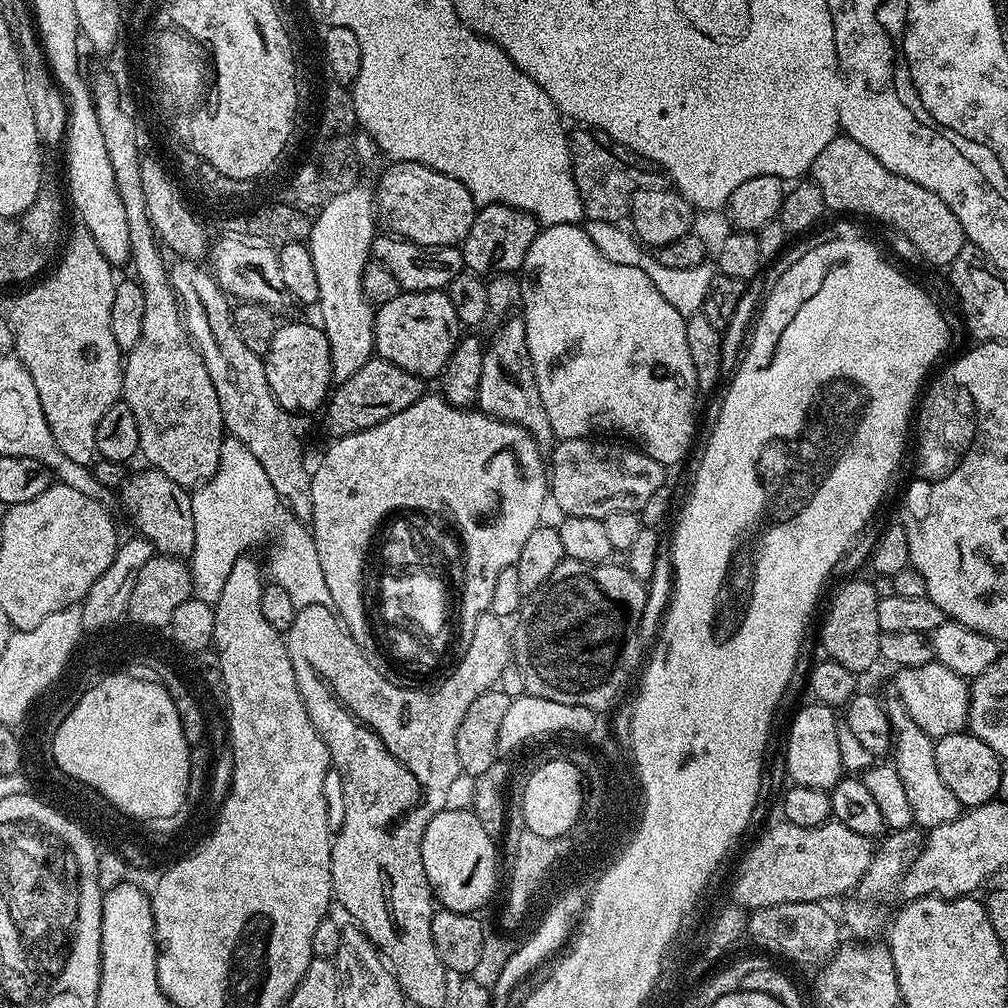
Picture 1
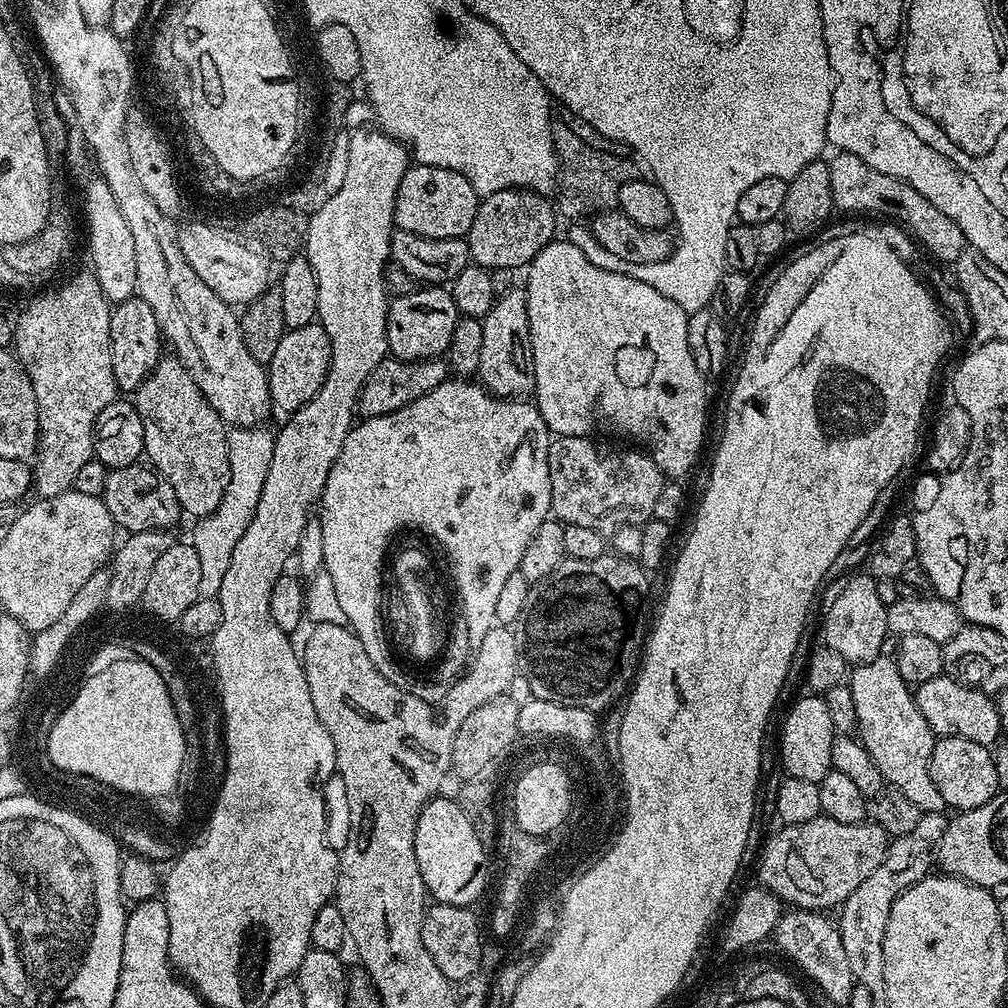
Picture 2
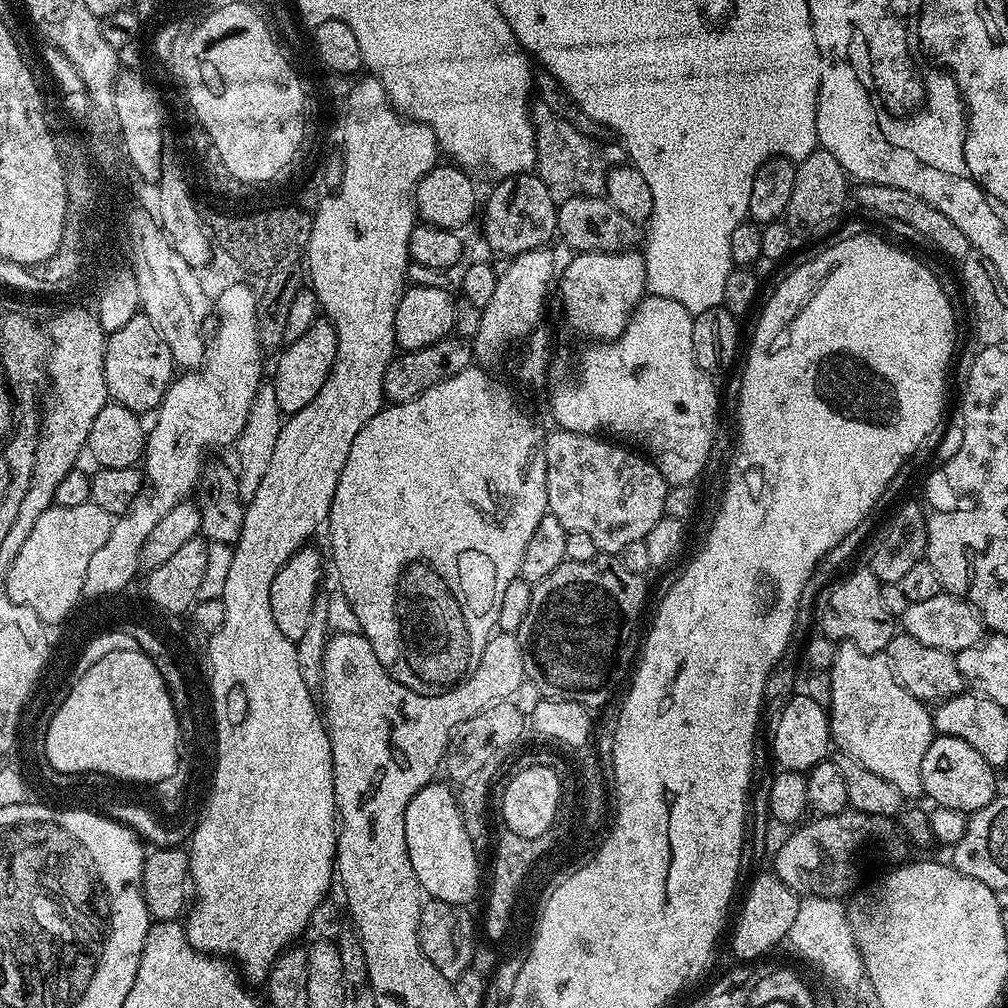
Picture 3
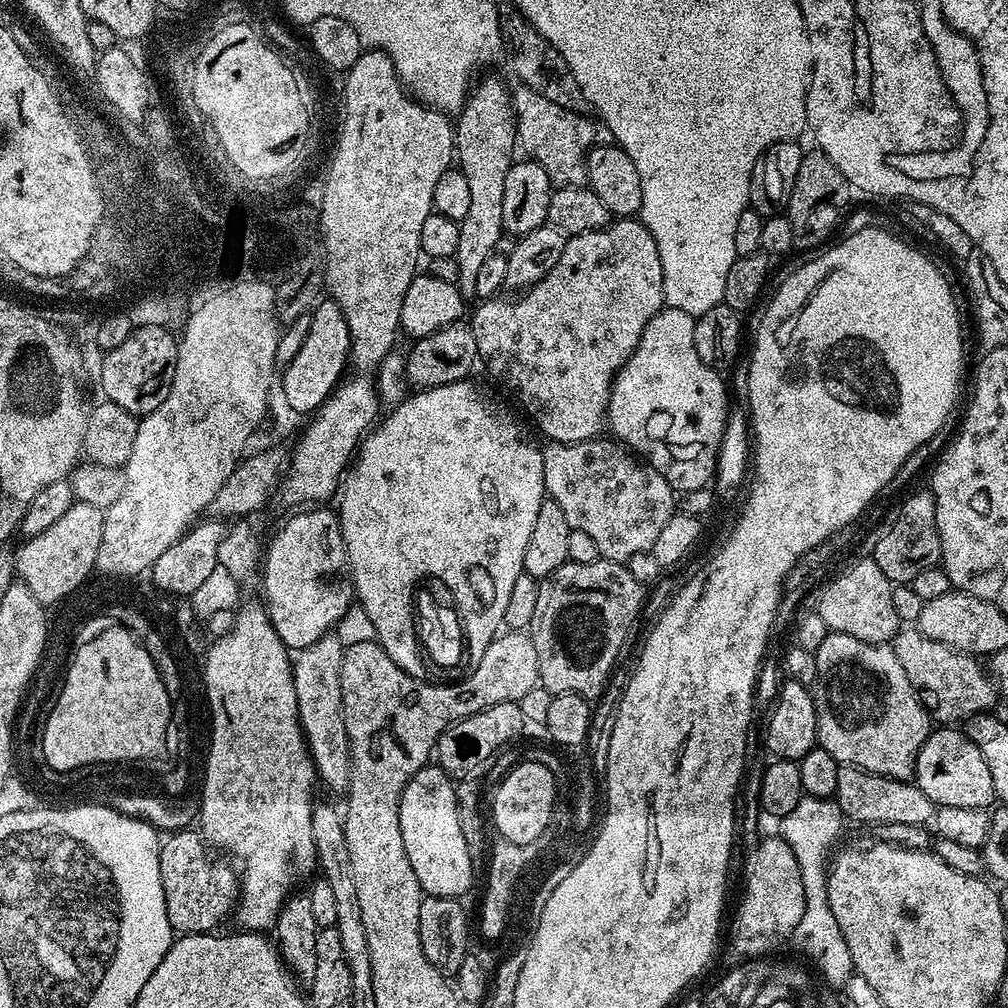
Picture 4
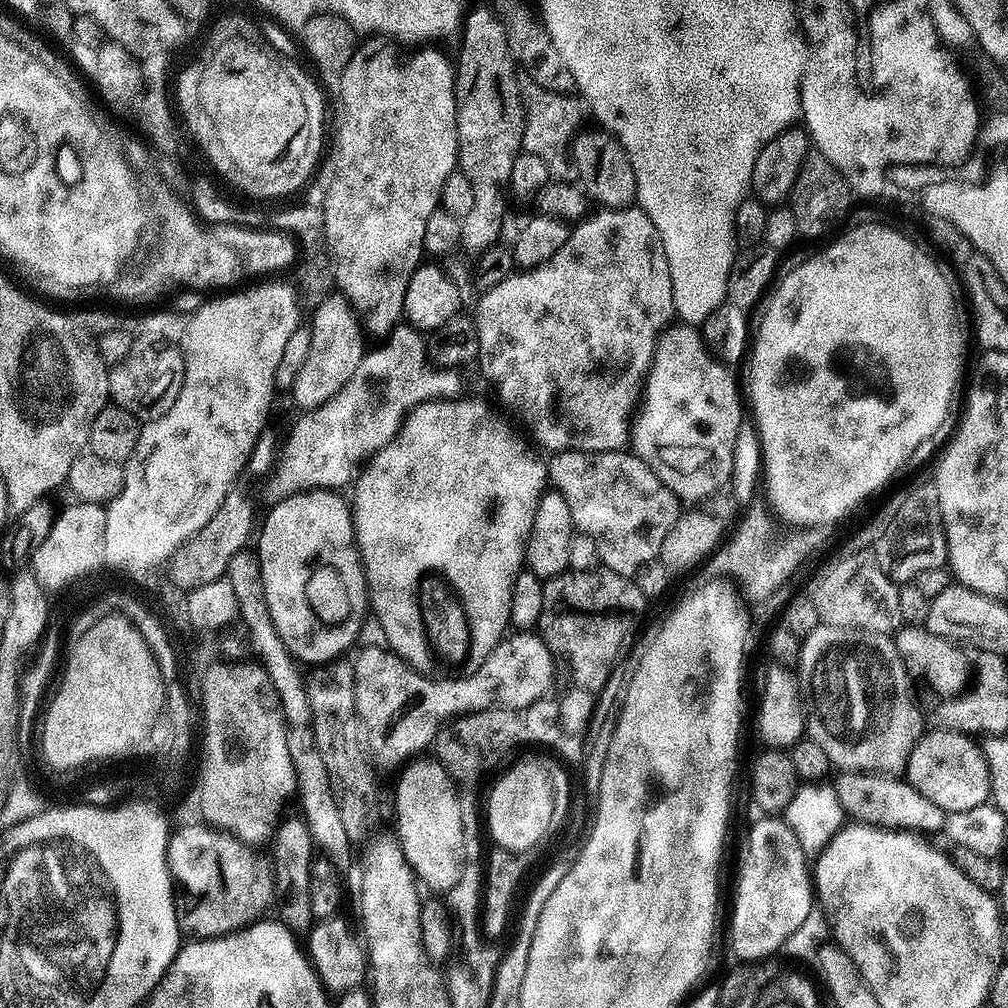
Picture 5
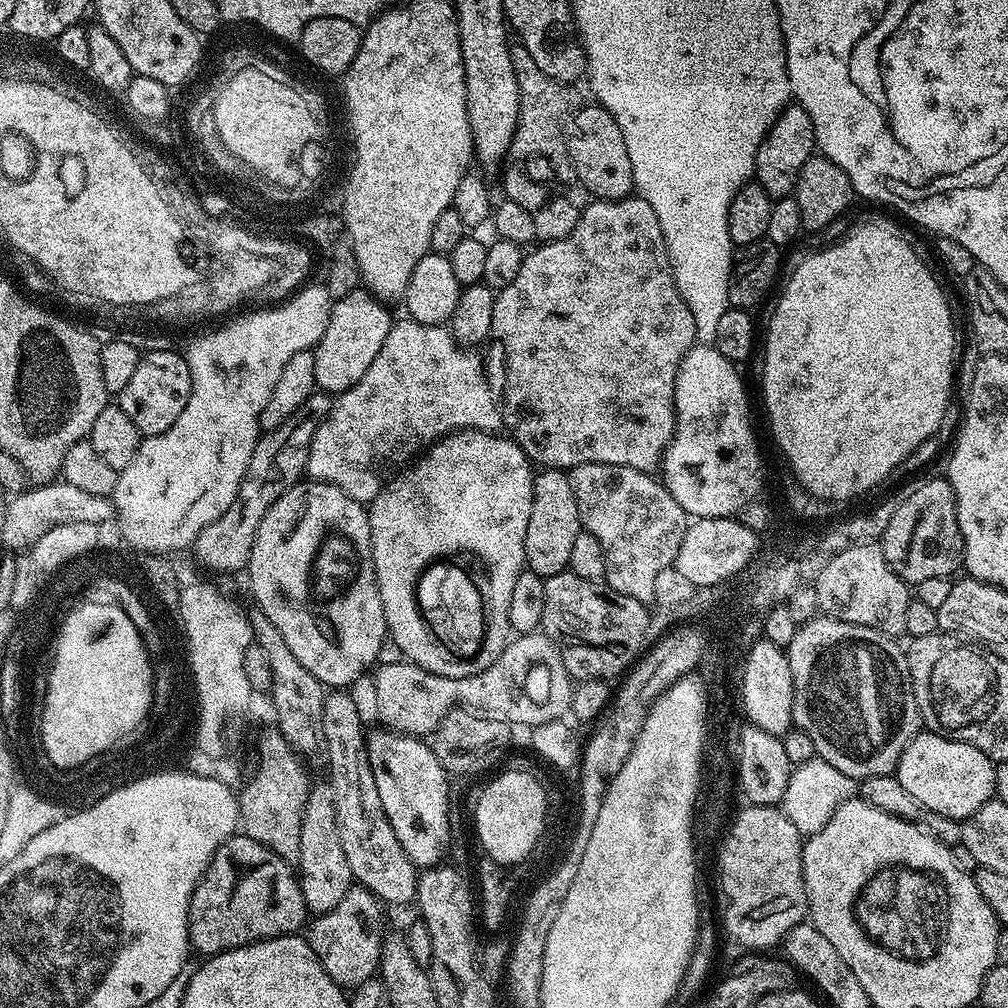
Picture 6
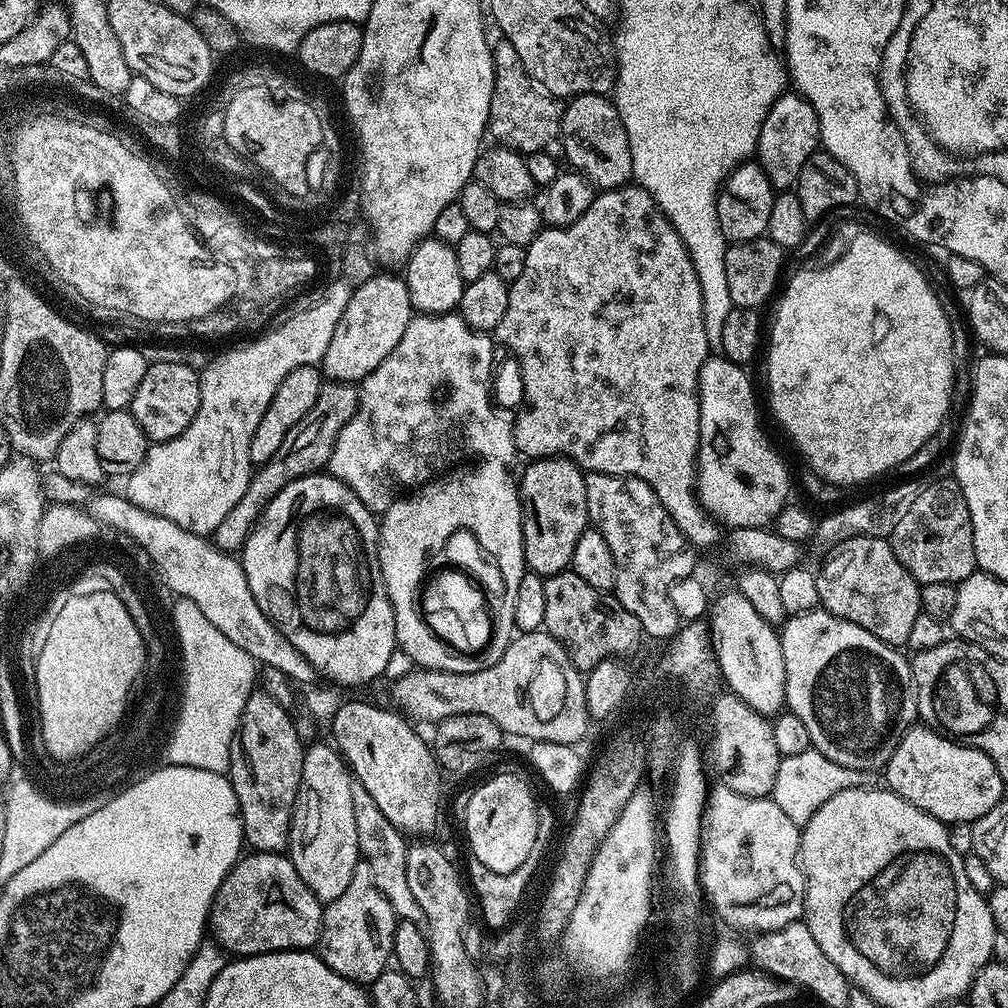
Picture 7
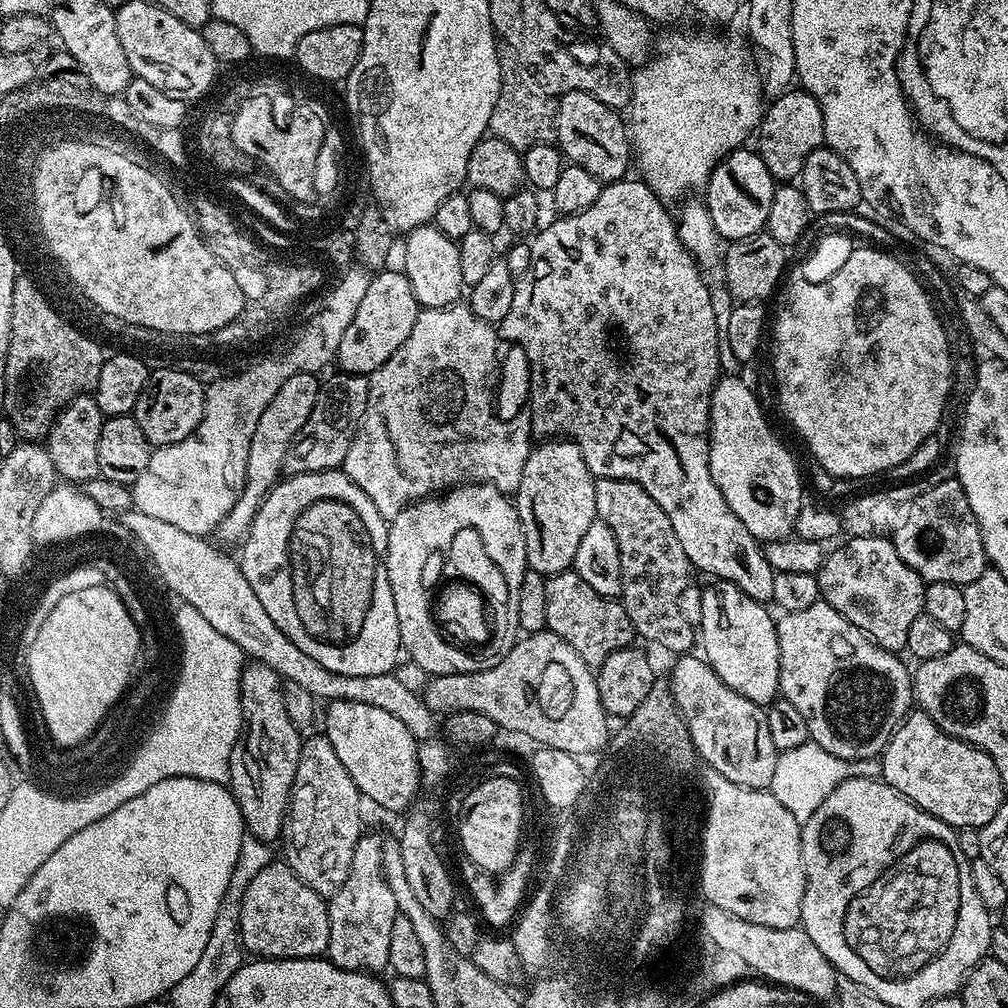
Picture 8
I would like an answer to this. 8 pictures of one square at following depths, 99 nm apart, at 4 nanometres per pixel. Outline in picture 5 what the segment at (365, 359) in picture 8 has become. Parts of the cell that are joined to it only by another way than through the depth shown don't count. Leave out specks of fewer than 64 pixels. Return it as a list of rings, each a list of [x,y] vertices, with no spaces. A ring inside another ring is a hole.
[[[329,292],[328,297],[313,308],[316,309],[313,310],[310,321],[310,354],[290,389],[292,400],[300,410],[317,408],[322,406],[322,402],[334,398],[334,394],[338,394],[338,390],[342,390],[342,386],[350,382],[366,351],[366,329],[343,292]]]

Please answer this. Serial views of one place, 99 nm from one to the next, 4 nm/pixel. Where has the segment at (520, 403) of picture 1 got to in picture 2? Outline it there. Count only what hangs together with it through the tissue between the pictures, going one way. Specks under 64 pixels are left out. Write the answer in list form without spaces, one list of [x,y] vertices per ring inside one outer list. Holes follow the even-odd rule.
[[[516,291],[499,293],[482,321],[482,358],[478,380],[492,395],[501,398],[531,397],[536,386],[526,298],[523,291]]]

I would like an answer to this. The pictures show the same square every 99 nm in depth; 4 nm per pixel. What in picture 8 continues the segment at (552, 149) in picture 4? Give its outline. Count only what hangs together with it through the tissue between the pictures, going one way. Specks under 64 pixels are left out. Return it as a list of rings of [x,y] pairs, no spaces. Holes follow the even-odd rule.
[[[501,43],[498,51],[500,54],[500,93],[498,102],[494,106],[494,114],[490,114],[488,132],[517,150],[551,141],[556,131],[553,93],[547,92],[525,71],[509,44]]]

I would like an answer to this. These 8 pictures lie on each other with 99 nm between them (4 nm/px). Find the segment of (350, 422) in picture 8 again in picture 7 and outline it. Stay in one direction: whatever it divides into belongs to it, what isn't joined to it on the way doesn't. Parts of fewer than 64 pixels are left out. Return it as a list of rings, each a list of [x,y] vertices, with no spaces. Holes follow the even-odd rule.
[[[340,380],[325,382],[314,401],[314,406],[310,406],[310,414],[306,414],[306,418],[302,418],[302,422],[298,422],[298,426],[294,426],[290,434],[286,434],[282,446],[278,446],[278,454],[274,454],[253,471],[246,486],[246,494],[242,494],[238,506],[234,506],[234,510],[230,510],[230,514],[226,514],[226,518],[222,518],[222,522],[216,528],[214,533],[216,547],[229,554],[239,553],[248,540],[248,535],[252,533],[252,527],[264,513],[264,507],[281,490],[290,486],[290,482],[319,473],[327,465],[334,450],[334,442],[342,426],[346,426],[346,422],[354,418],[359,401],[360,394],[356,384],[344,384]]]

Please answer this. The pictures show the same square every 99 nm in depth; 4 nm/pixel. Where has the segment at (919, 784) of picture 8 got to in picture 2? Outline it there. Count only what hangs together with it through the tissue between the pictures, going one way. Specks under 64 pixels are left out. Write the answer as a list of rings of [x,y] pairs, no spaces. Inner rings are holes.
[[[941,736],[937,739],[930,754],[930,778],[934,778],[934,786],[938,786],[945,805],[960,812],[974,810],[990,802],[1000,788],[993,749],[987,744],[970,742],[970,738],[957,736]]]

